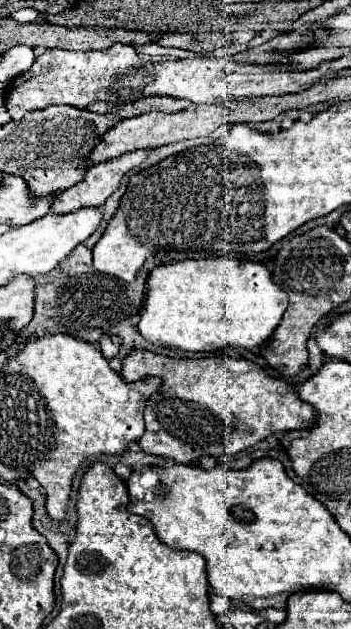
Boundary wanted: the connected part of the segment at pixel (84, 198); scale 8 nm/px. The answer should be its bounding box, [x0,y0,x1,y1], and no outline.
[55,149,149,213]

